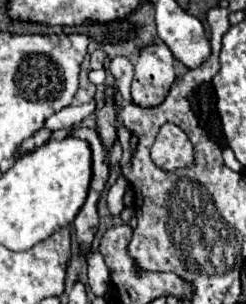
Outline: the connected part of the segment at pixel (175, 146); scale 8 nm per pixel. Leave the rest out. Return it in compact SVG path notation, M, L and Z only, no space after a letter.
M165 124L155 144L151 146L151 160L163 170L177 170L193 164L193 148L183 130L175 124Z

